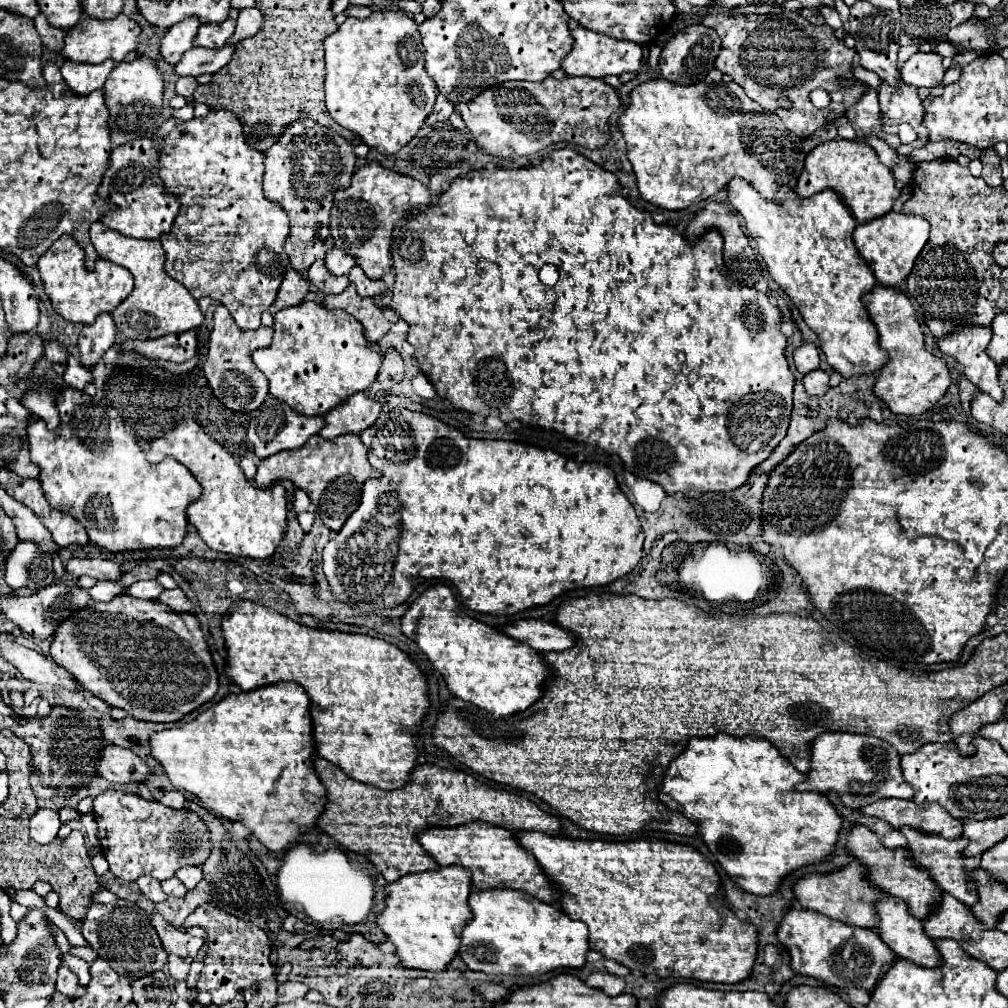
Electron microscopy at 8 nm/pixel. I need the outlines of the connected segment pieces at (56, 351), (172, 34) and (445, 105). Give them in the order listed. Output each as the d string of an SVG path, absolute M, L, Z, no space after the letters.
M49 340L49 342L45 342L43 356L49 362L65 362L67 360L67 348L61 342L57 342L57 340Z
M185 18L183 22L171 26L167 30L167 34L161 40L159 46L159 54L163 56L163 60L167 64L177 64L183 56L183 52L187 52L189 48L193 48L193 38L197 34L199 28L199 20L197 18Z
M439 94L439 96L437 96L437 102L435 102L435 108L433 108L431 114L427 116L427 124L433 126L433 124L437 124L437 122L445 122L445 120L451 116L451 112L453 112L453 104L451 104L443 94Z

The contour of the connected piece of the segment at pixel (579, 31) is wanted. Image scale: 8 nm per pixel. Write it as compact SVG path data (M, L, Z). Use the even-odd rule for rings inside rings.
M575 28L571 30L571 36L575 40L573 50L567 54L567 58L563 58L561 68L569 74L569 76L589 76L589 78L605 78L609 74L623 74L623 72L637 72L641 68L641 46L635 42L621 42L615 38L609 38L605 34L597 34L591 32L587 28Z

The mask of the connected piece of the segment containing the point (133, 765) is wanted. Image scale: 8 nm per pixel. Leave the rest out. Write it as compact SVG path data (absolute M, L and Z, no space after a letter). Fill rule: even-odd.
M107 744L101 750L99 760L99 776L107 778L109 782L115 782L119 786L131 786L141 784L151 774L147 762L143 758L131 754L127 748L119 748L113 744Z

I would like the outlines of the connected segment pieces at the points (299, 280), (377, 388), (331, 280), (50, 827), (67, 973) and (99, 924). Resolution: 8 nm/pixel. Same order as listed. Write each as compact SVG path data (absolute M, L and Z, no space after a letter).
M287 270L285 278L281 282L277 300L273 302L273 306L269 308L269 312L277 314L283 308L297 306L299 302L303 302L303 298L307 296L307 292L309 292L309 282L297 270Z
M391 348L383 354L383 364L381 364L381 370L379 370L371 390L373 392L385 392L401 380L403 380L403 360L401 360L399 352Z
M317 260L309 270L307 276L311 284L321 292L321 294L339 294L347 288L347 278L345 276L333 276L323 260Z
M41 808L31 816L31 838L39 844L49 844L61 828L61 820L57 810Z
M61 964L59 968L59 978L57 978L57 990L67 994L67 996L73 996L73 992L79 988L77 984L77 976L71 972L71 968L67 964Z
M115 900L111 904L97 904L95 902L89 908L81 930L83 930L87 944L97 952L99 958L111 962L117 972L127 974L133 980L147 976L147 974L153 974L155 970L161 970L167 962L165 950L159 942L155 928L151 926L149 914L145 910L133 906L127 900Z

